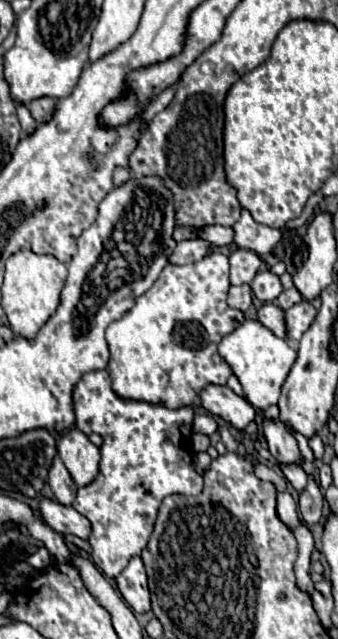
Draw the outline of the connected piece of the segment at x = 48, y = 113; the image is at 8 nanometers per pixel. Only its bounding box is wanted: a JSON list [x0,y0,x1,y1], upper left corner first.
[29,97,55,123]

